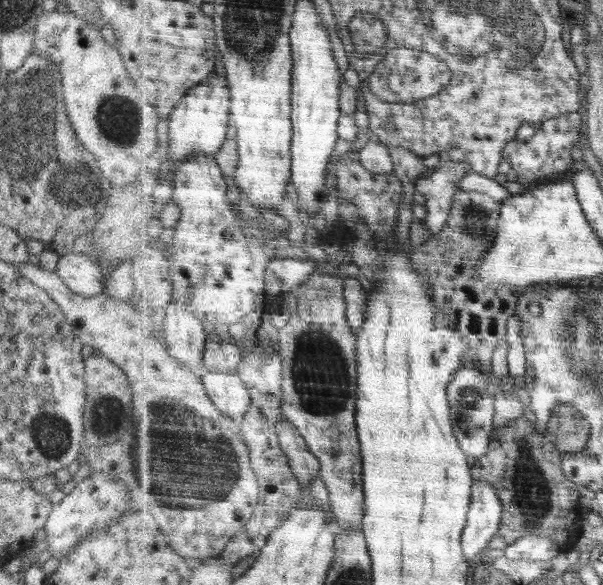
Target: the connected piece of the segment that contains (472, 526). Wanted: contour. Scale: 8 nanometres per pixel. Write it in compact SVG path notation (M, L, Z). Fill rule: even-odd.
M476 480L469 524L465 529L462 545L470 561L479 561L483 551L500 534L505 514L500 492L487 480Z

